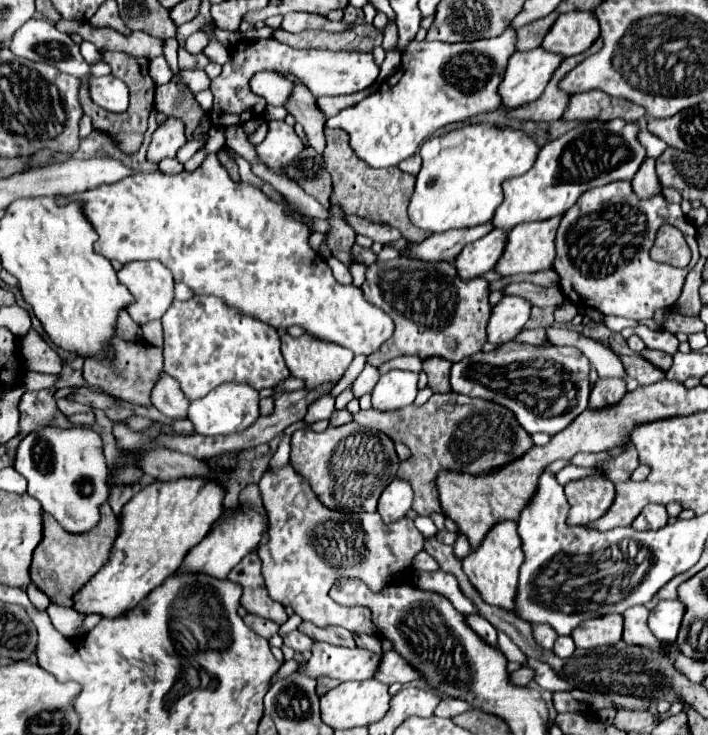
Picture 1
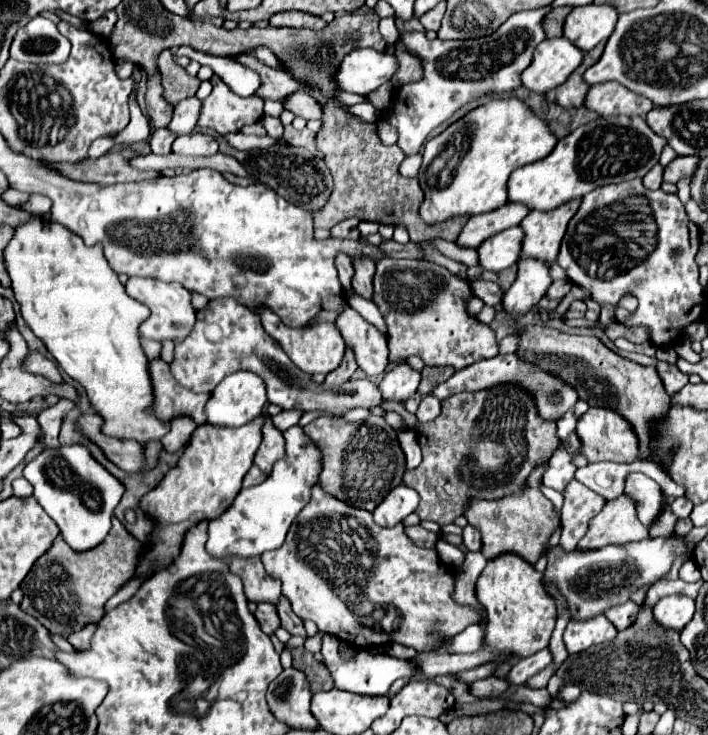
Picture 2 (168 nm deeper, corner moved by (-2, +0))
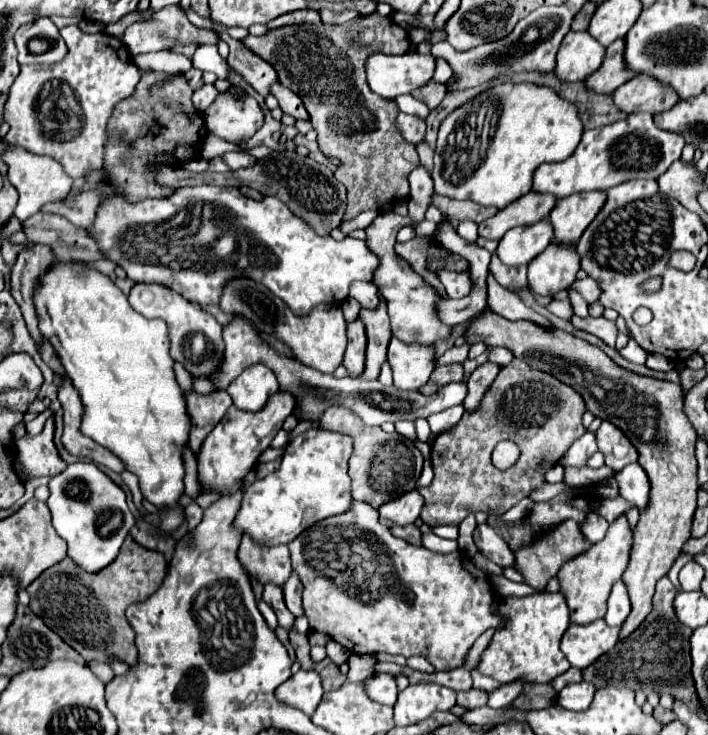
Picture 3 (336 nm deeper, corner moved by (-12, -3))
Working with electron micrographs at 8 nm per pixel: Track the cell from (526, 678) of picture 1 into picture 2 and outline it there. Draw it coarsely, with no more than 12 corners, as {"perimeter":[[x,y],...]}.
{"perimeter":[[486,677],[468,685],[478,699],[498,697],[508,691],[504,679]]}

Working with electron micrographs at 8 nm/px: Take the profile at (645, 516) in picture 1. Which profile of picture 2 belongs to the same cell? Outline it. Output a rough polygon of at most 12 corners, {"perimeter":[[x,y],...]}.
{"perimeter":[[628,473],[624,495],[650,527],[664,503],[660,485],[644,473]]}

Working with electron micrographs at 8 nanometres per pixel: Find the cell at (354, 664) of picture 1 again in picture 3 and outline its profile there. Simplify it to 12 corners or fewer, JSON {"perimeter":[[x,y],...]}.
{"perimeter":[[392,674],[364,680],[370,700],[396,704],[398,686]]}

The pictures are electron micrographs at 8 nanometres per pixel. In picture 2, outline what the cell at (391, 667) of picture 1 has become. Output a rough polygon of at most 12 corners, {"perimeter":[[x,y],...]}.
{"perimeter":[[506,553],[476,597],[484,647],[416,655],[424,677],[468,671],[548,645],[556,605],[542,573]]}

